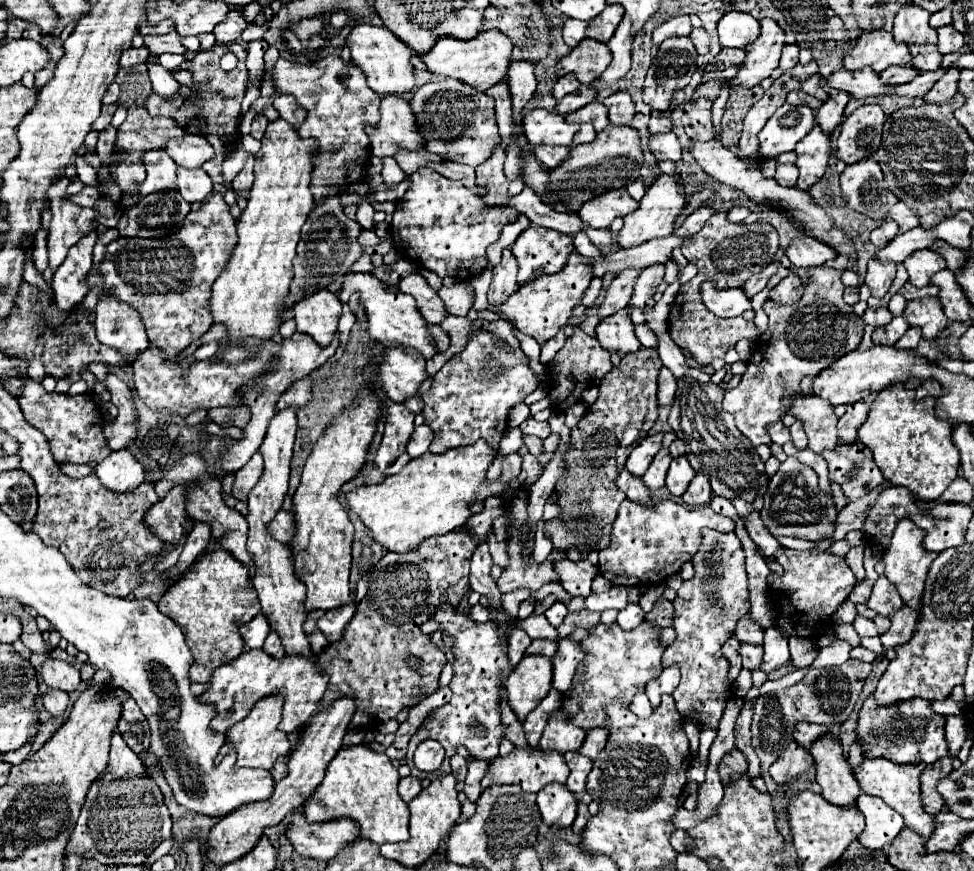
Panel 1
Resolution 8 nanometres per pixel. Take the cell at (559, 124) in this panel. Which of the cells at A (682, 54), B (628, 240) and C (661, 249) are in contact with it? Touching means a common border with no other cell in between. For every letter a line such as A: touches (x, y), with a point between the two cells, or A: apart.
A: apart
B: apart
C: apart

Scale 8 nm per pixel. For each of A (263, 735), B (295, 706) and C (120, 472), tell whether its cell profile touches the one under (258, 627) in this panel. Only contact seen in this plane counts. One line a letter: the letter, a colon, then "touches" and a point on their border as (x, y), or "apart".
A: apart
B: touches (253, 648)
C: apart

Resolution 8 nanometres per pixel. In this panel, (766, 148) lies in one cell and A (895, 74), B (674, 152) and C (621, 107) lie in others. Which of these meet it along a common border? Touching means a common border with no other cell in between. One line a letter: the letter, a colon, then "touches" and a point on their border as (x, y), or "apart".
A: apart
B: apart
C: apart

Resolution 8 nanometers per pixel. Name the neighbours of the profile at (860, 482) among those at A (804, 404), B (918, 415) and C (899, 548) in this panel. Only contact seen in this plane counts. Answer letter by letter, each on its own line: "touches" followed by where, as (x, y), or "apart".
A: touches (830, 449)
B: touches (872, 458)
C: apart

